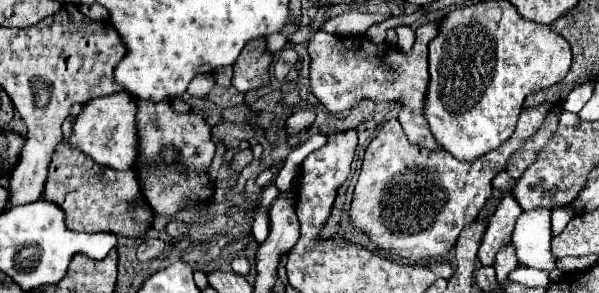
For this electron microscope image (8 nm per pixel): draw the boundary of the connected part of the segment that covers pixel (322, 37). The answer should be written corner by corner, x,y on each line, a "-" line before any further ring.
439,21
433,23
425,23
421,27
415,29
415,43
411,53
401,53
399,47
391,45
391,43
373,43
369,37
359,35
359,37
337,37
337,35
329,35
325,31
315,31
307,49
309,55
315,55
315,65
311,65
311,91
313,95
321,95
321,103
329,109
330,112
343,112
345,109
355,107
361,99
371,99
371,101
399,101
401,103
401,111
399,111
399,123
405,129
405,135
411,139
411,143
417,143
421,147
429,147
429,149
437,149
437,141
431,135
429,127
427,127
427,119
423,115
423,97
429,85
429,71
427,71
427,45
429,41
437,35
439,29

